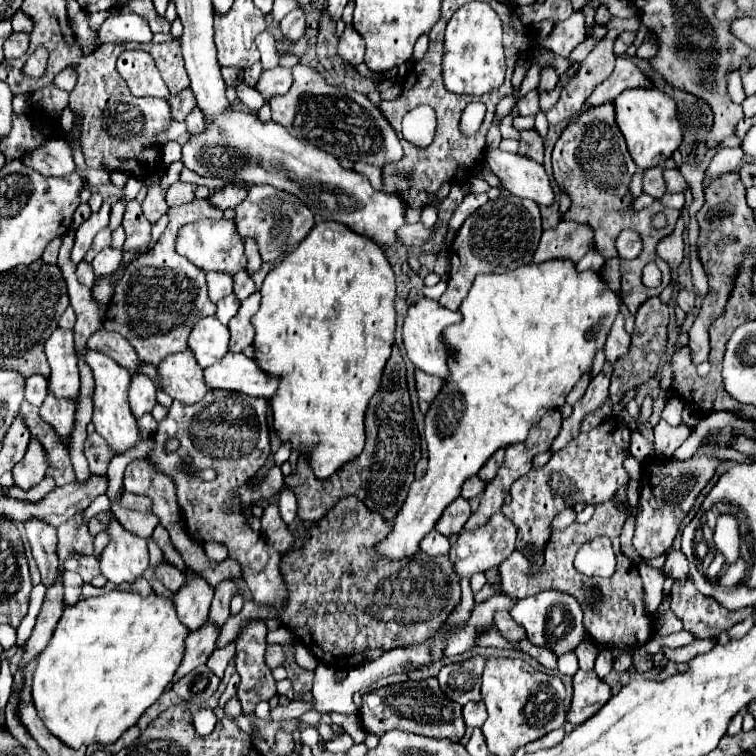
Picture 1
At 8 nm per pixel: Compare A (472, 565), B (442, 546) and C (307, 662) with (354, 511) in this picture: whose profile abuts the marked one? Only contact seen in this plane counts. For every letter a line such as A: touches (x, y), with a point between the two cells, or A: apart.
A: touches (453, 567)
B: touches (431, 555)
C: touches (310, 652)

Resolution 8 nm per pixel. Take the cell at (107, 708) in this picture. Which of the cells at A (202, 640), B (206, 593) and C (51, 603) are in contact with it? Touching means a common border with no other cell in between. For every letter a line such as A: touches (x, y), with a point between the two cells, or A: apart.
A: touches (179, 663)
B: touches (179, 619)
C: touches (51, 635)

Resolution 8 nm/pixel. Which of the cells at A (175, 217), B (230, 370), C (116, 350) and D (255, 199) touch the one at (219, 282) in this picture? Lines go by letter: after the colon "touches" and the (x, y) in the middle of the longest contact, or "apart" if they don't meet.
A: touches (207, 291)
B: apart
C: apart
D: apart

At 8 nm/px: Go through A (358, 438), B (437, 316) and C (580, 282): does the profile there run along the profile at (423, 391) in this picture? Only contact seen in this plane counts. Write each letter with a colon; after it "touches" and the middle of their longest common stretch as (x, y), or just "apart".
A: apart
B: touches (429, 373)
C: touches (434, 396)

